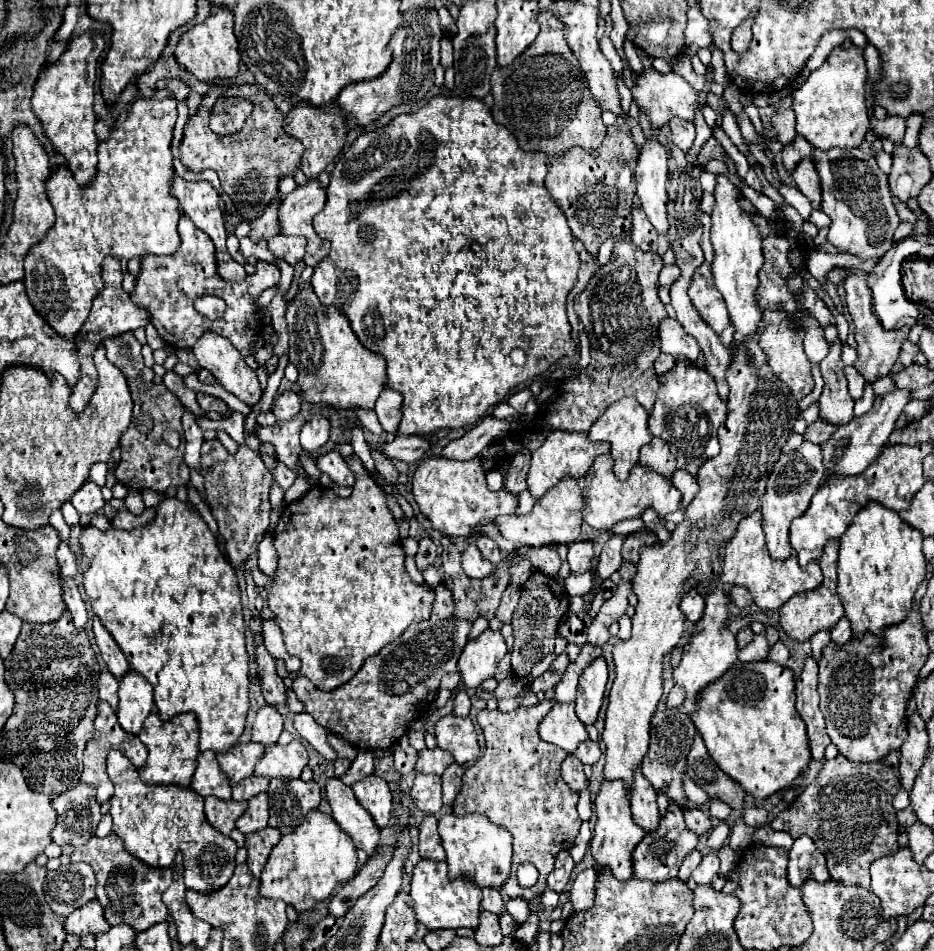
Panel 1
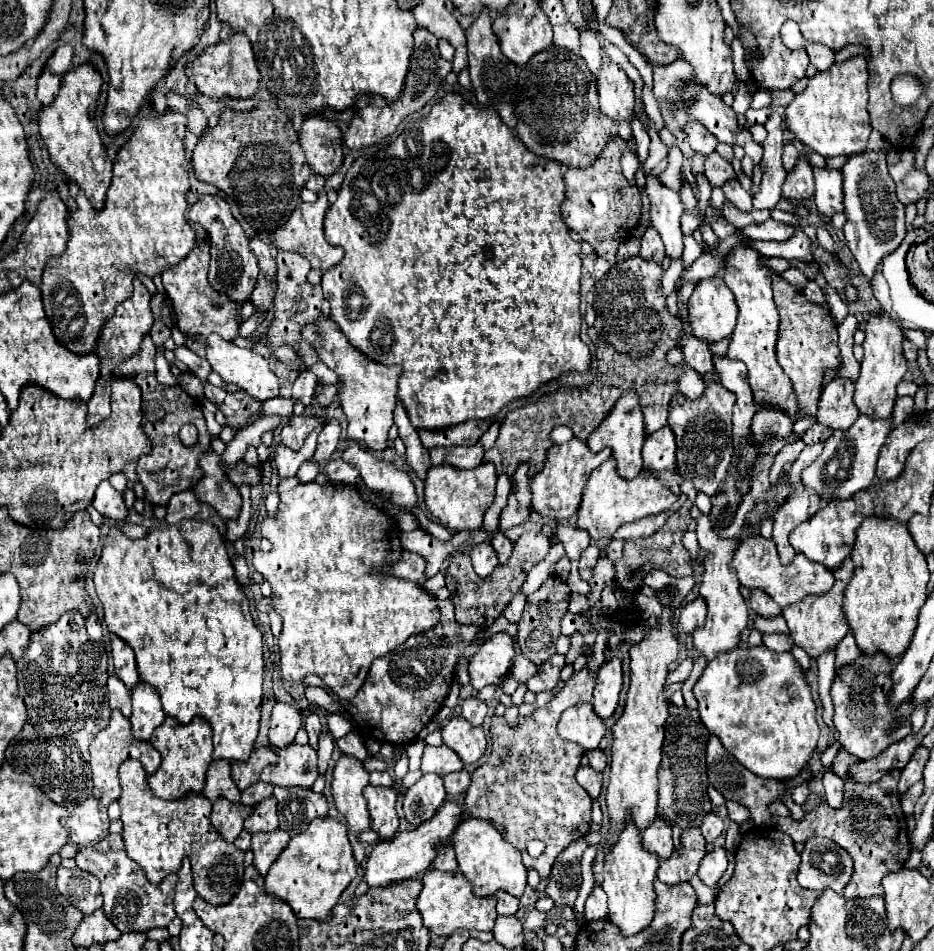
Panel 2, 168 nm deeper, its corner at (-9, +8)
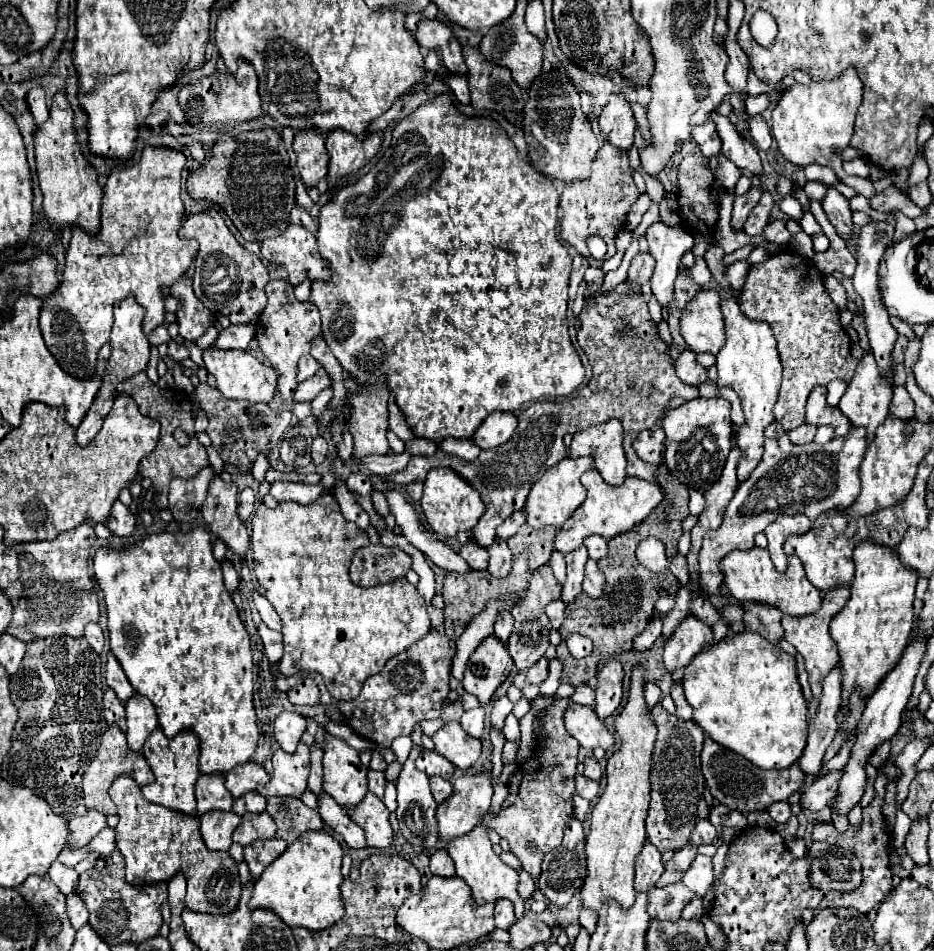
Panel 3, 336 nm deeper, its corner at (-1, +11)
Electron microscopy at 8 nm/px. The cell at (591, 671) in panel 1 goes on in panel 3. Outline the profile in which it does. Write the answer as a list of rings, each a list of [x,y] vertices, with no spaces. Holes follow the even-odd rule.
[[[609,659],[597,673],[597,691],[595,691],[595,713],[599,719],[609,717],[621,703],[623,697],[623,667],[619,661]]]

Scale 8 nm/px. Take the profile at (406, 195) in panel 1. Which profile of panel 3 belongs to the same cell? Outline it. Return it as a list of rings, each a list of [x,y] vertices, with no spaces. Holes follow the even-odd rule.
[[[445,93],[401,119],[393,129],[391,147],[373,165],[373,169],[355,185],[339,189],[337,195],[321,207],[317,245],[321,257],[331,267],[331,279],[325,285],[321,285],[321,281],[311,285],[311,303],[317,305],[321,313],[321,337],[341,367],[355,381],[375,383],[381,375],[387,375],[387,385],[397,395],[397,405],[401,407],[415,437],[425,437],[437,445],[447,437],[471,439],[489,413],[517,411],[523,403],[543,395],[569,395],[585,381],[585,369],[575,347],[571,345],[565,315],[571,257],[555,235],[557,207],[559,195],[555,193],[553,181],[517,157],[517,147],[507,137],[505,129],[491,117],[461,115],[451,97]]]

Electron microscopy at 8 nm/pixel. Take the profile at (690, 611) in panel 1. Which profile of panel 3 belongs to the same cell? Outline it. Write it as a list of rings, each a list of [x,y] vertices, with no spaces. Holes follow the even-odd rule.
[[[693,615],[687,617],[679,627],[677,635],[665,641],[663,647],[663,663],[669,673],[675,669],[683,669],[691,663],[691,659],[705,647],[713,643],[713,631],[709,625],[703,625]]]

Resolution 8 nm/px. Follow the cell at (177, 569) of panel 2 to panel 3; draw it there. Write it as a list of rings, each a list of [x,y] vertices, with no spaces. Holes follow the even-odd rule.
[[[205,529],[189,533],[149,535],[131,549],[97,549],[93,557],[95,581],[103,589],[109,615],[109,647],[123,667],[133,689],[147,697],[159,717],[165,737],[191,729],[199,737],[199,771],[205,775],[227,773],[251,761],[259,727],[253,707],[253,661],[249,635],[239,619],[233,599],[225,593],[221,565],[211,551]]]

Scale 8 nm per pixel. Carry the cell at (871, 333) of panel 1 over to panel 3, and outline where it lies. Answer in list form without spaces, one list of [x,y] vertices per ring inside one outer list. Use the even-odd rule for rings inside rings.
[[[865,353],[863,359],[859,361],[857,369],[855,369],[855,377],[849,383],[845,395],[839,401],[839,411],[851,421],[851,425],[855,427],[863,427],[867,429],[867,443],[873,441],[875,437],[875,429],[887,419],[889,415],[889,403],[893,397],[893,389],[889,389],[889,381],[881,381],[881,375],[877,373],[877,361],[873,361],[871,353]]]

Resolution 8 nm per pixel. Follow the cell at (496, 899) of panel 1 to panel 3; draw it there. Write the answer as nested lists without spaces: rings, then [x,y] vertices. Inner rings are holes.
[[[497,901],[495,903],[495,927],[509,931],[509,927],[515,921],[515,913],[513,913],[513,903],[511,901]]]

